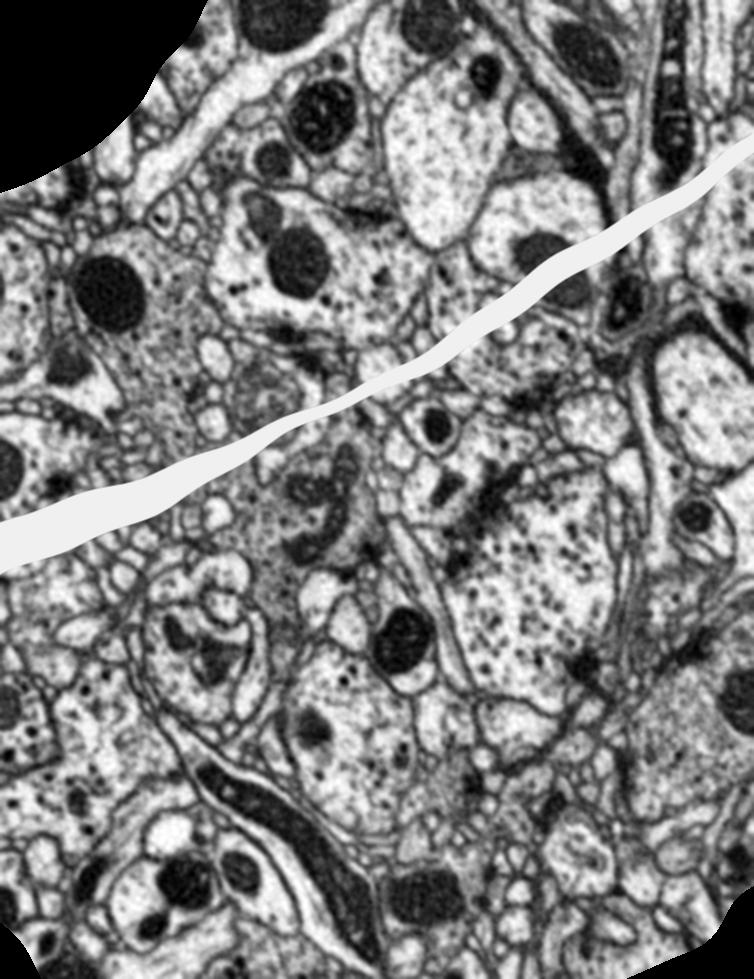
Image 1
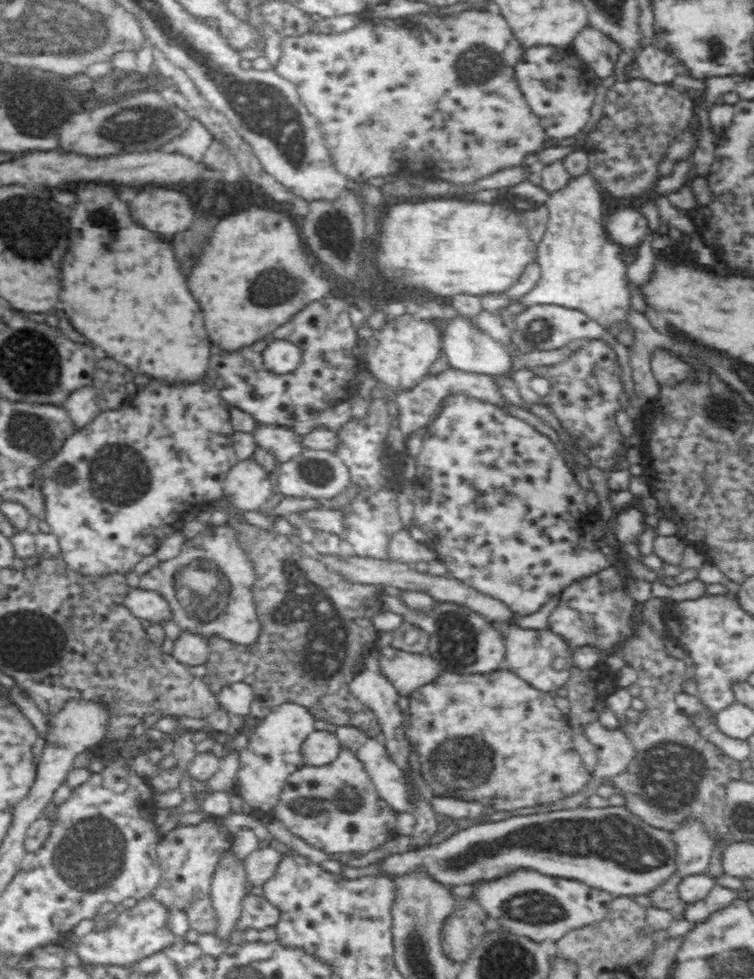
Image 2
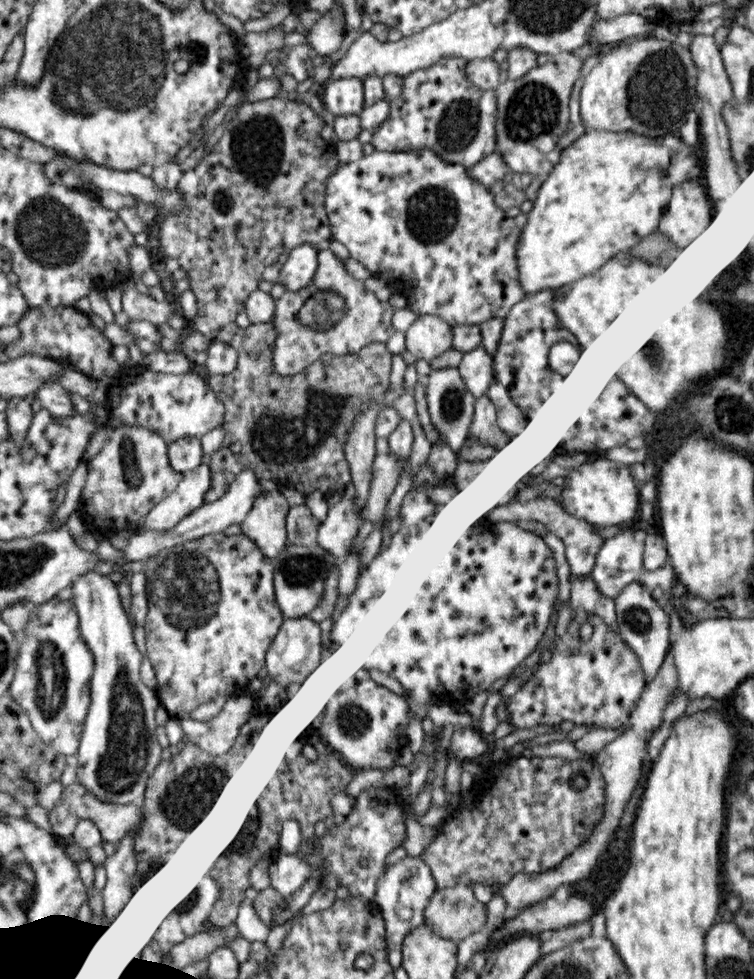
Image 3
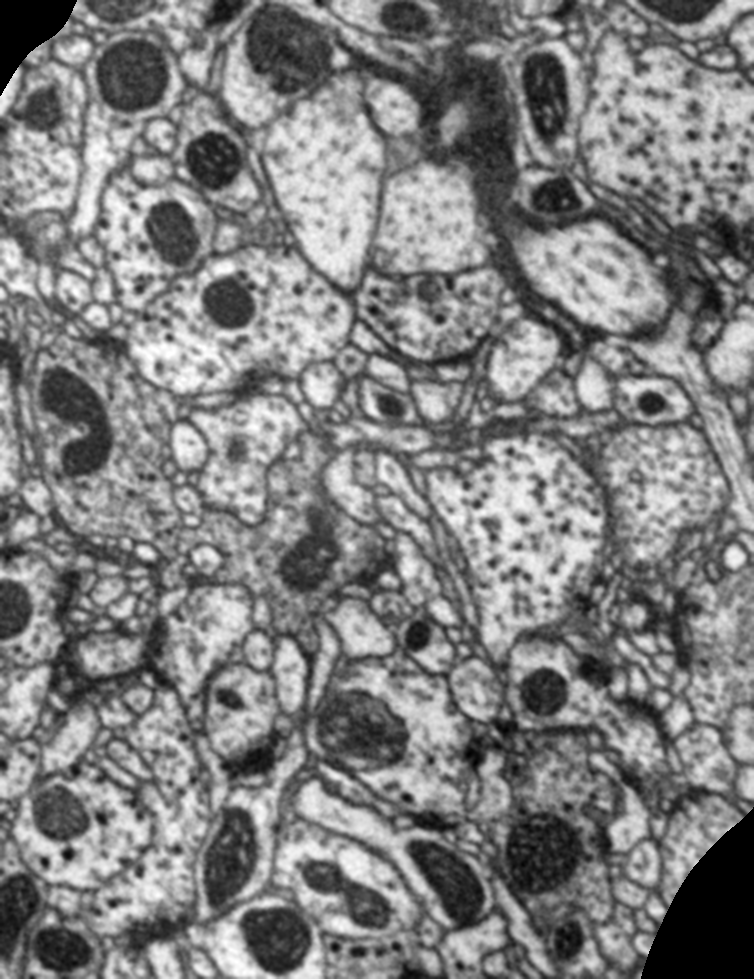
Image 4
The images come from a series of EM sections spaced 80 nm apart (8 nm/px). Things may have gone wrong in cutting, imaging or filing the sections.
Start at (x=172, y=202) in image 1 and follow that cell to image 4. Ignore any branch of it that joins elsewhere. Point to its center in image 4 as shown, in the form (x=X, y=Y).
(x=75, y=292)

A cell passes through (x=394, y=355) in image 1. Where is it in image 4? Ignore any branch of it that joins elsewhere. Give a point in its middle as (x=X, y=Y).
(x=322, y=385)

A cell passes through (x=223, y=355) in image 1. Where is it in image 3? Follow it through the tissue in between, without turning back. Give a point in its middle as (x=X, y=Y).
(x=299, y=267)

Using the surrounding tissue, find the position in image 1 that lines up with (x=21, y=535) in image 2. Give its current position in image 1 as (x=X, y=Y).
(x=187, y=225)

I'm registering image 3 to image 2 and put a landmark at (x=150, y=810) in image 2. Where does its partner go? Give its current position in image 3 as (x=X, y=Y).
(x=106, y=288)

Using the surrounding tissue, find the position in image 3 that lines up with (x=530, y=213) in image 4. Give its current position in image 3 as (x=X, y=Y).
(x=712, y=408)

